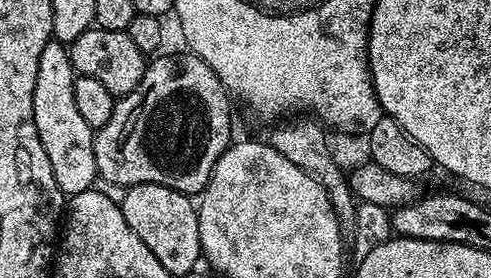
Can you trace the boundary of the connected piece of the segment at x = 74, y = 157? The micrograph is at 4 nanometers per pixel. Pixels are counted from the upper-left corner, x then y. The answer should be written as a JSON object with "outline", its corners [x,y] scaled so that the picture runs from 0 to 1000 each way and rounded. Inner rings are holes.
{"outline":[[[114,140],[100,144],[96,169],[88,169],[88,183],[79,198],[79,270],[71,270],[67,396],[71,399],[71,471],[79,471],[88,543],[96,543],[96,572],[104,572],[104,629],[112,629],[112,658],[120,658],[126,694],[147,701],[191,676],[191,651],[200,640],[193,543],[189,540],[193,468],[177,457],[177,439],[161,417],[161,399],[153,388],[149,230],[141,209],[138,173]]]}

